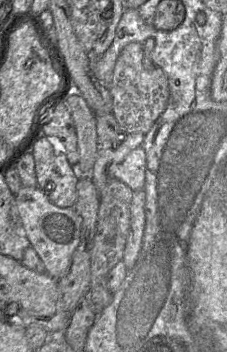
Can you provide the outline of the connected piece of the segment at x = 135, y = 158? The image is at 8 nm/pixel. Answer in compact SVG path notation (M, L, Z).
M142 146L131 151L123 162L109 168L109 178L124 182L135 191L145 190L146 153Z

